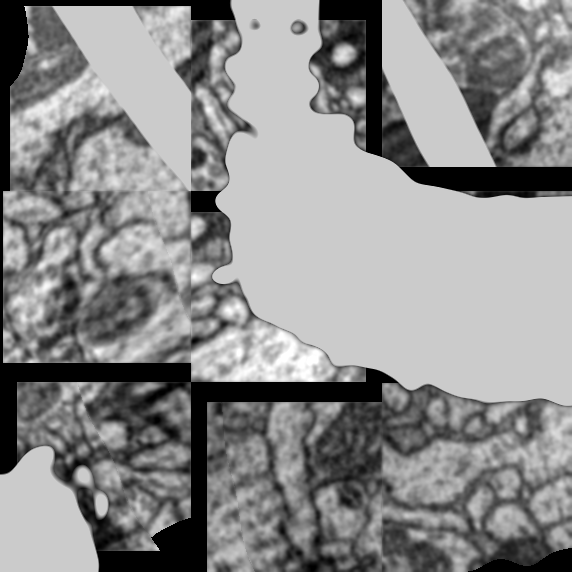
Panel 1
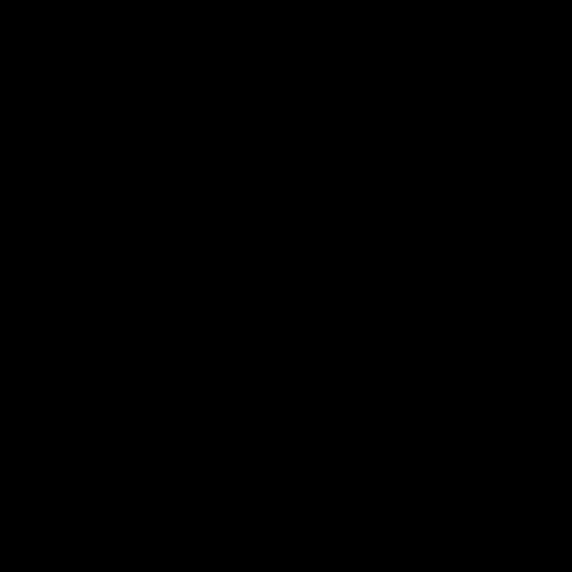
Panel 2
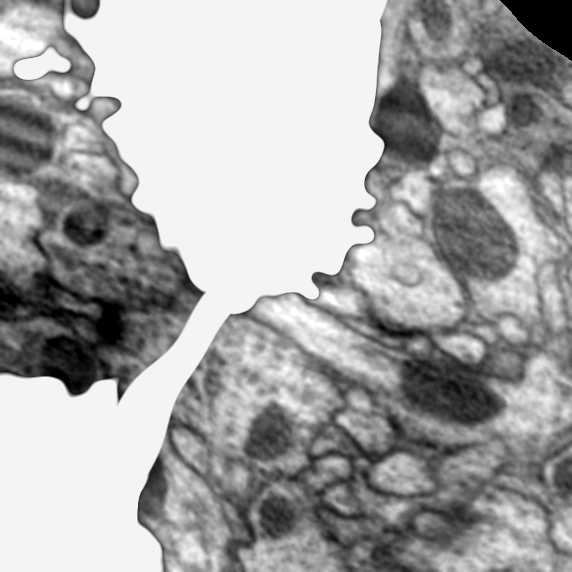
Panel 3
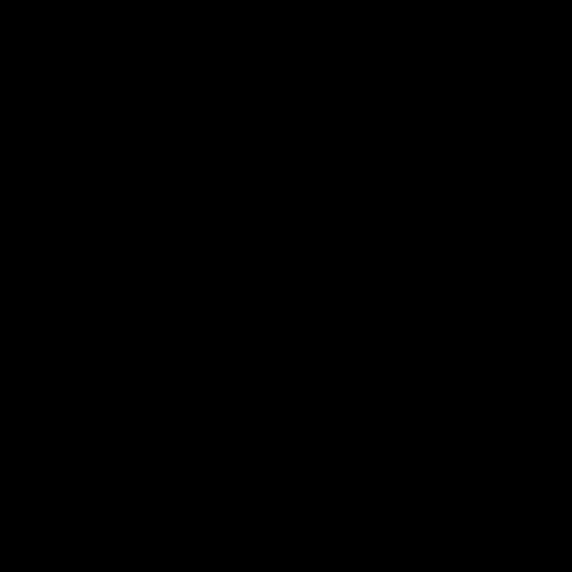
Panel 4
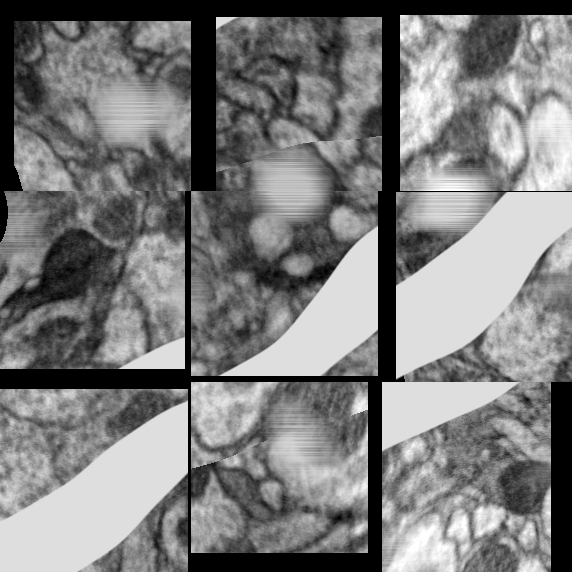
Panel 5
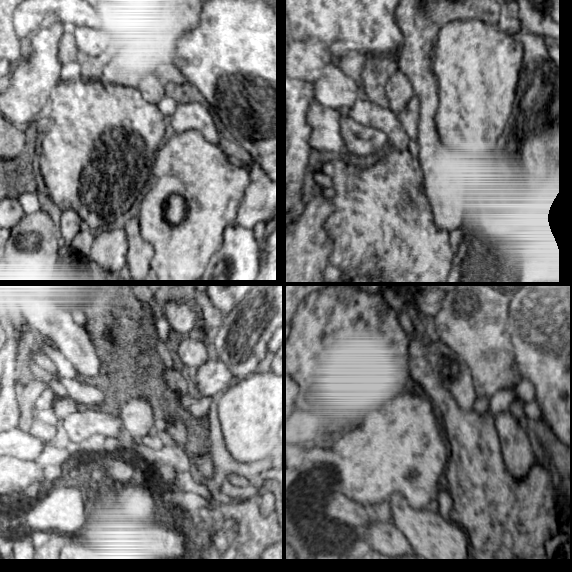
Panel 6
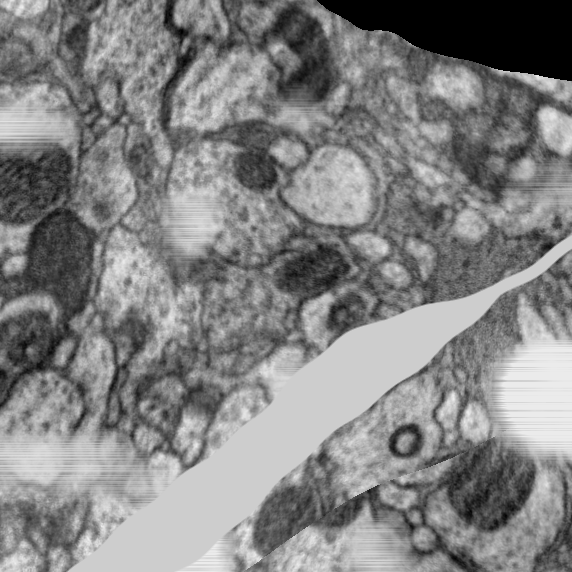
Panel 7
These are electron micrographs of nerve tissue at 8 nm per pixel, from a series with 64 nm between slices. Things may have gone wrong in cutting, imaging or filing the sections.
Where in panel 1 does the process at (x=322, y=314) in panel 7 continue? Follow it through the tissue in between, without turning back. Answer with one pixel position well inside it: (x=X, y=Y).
(x=342, y=504)

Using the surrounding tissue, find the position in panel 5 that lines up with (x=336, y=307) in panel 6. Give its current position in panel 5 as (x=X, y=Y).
(x=49, y=409)

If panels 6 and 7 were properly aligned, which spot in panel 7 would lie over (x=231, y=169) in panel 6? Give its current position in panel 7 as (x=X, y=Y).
(x=337, y=459)

